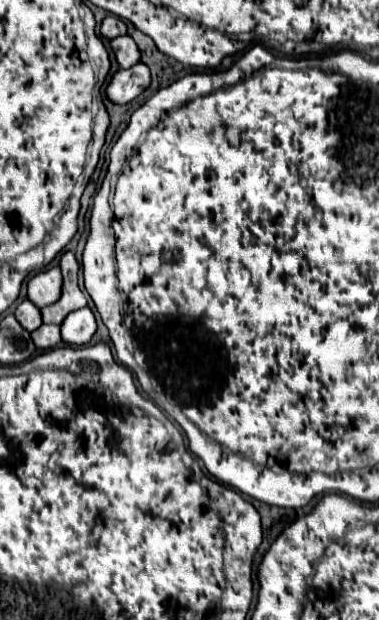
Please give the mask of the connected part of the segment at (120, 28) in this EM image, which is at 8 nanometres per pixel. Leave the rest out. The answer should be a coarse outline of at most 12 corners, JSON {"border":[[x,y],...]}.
{"border":[[107,16],[101,22],[103,38],[127,34],[127,26],[117,16]]}

